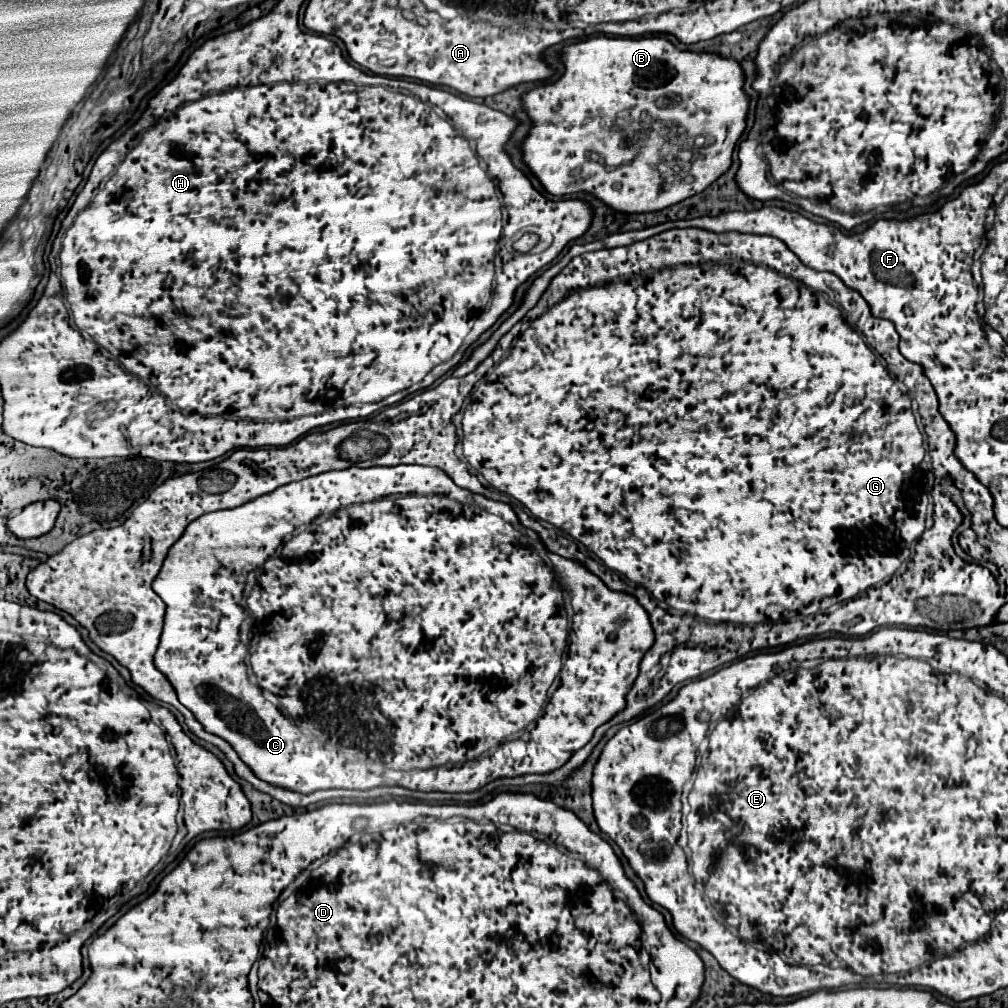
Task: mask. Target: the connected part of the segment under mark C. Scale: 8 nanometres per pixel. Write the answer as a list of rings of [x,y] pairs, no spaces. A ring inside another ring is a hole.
[[[400,464],[400,466],[392,466],[392,468],[386,468],[386,466],[374,466],[374,468],[358,468],[358,466],[352,466],[352,468],[346,468],[346,470],[324,472],[324,474],[318,474],[318,476],[310,476],[310,478],[306,478],[306,480],[298,480],[298,482],[290,482],[290,484],[286,484],[286,486],[280,486],[280,488],[276,488],[274,492],[270,492],[268,496],[260,496],[260,498],[248,502],[246,506],[232,508],[232,510],[218,510],[218,512],[212,512],[212,514],[204,514],[204,516],[196,518],[196,520],[184,530],[184,536],[170,548],[170,552],[168,552],[168,556],[166,556],[166,560],[164,560],[164,566],[162,566],[160,574],[156,576],[156,580],[154,580],[154,584],[152,584],[152,590],[154,590],[154,592],[164,600],[164,604],[166,604],[164,632],[162,632],[162,638],[160,638],[158,652],[156,652],[156,668],[170,680],[170,684],[174,686],[174,690],[176,690],[176,694],[178,694],[178,700],[180,700],[186,708],[190,708],[190,712],[196,716],[196,720],[200,720],[200,722],[204,724],[204,730],[208,730],[208,732],[218,734],[220,738],[224,738],[224,740],[236,750],[236,754],[250,766],[250,770],[252,770],[260,780],[270,782],[270,784],[276,784],[276,786],[282,786],[282,788],[296,790],[296,792],[300,792],[300,794],[310,794],[310,792],[324,790],[324,788],[370,790],[370,788],[380,786],[380,776],[386,776],[384,786],[394,786],[394,784],[396,784],[396,786],[404,786],[404,788],[408,788],[408,790],[422,790],[422,792],[430,792],[430,790],[440,790],[440,792],[470,792],[470,790],[482,788],[482,786],[488,784],[490,780],[504,778],[504,776],[512,778],[512,776],[524,776],[524,774],[546,774],[546,772],[552,772],[552,770],[564,766],[564,764],[568,762],[568,758],[570,758],[576,750],[580,750],[582,746],[586,746],[586,744],[590,742],[594,730],[596,730],[600,724],[608,722],[616,712],[620,712],[620,710],[624,708],[624,696],[626,696],[626,692],[628,692],[628,686],[632,686],[632,680],[638,676],[638,664],[640,664],[644,652],[654,644],[654,632],[652,632],[652,626],[650,626],[650,620],[648,620],[646,610],[636,602],[634,596],[622,594],[622,592],[612,592],[610,588],[606,588],[606,584],[604,584],[598,576],[594,576],[592,572],[584,570],[584,566],[580,566],[580,564],[574,562],[574,560],[566,560],[566,558],[562,558],[562,556],[550,554],[552,568],[546,566],[546,564],[542,562],[542,558],[530,548],[528,538],[537,539],[536,535],[532,533],[531,530],[523,528],[522,534],[522,532],[518,532],[514,526],[510,526],[508,522],[504,522],[500,516],[488,514],[488,512],[482,510],[482,508],[488,508],[488,512],[496,512],[496,514],[500,514],[500,516],[504,516],[504,518],[516,516],[514,510],[512,510],[508,504],[504,504],[504,502],[494,502],[494,500],[488,500],[488,498],[484,498],[484,496],[472,494],[472,492],[468,492],[468,490],[464,490],[464,488],[458,488],[458,486],[456,486],[444,472],[440,472],[438,468],[426,468],[426,466],[416,466],[416,464],[414,464],[414,466],[412,466],[412,464],[410,464],[410,466],[408,466],[408,464]],[[318,516],[332,516],[332,518],[320,522],[318,526],[316,526],[316,524],[310,524],[310,522],[316,520]],[[302,524],[304,524],[304,528],[300,528],[300,530],[296,532],[296,536],[292,536],[294,530],[296,530],[298,526],[302,526]],[[250,570],[256,570],[256,586],[252,588],[252,592],[250,592],[250,596],[248,596],[248,608],[252,608],[252,616],[254,616],[254,620],[256,620],[256,630],[254,630],[254,640],[250,642],[250,646],[246,646],[246,644],[242,644],[242,640],[240,640],[240,626],[242,626],[242,622],[248,618],[248,612],[244,612],[244,606],[242,606],[242,596],[244,596],[244,588],[246,588],[246,576],[248,576]],[[558,582],[560,582],[564,588],[568,588],[570,604],[572,604],[572,608],[574,608],[574,616],[572,616],[574,622],[572,622],[572,626],[570,626],[568,650],[566,650],[568,622],[566,622],[566,612],[564,612],[564,606],[562,606],[562,590],[560,590],[560,584],[558,584]],[[248,650],[250,650],[250,664],[252,664],[252,670],[254,670],[254,672],[270,672],[270,676],[256,676],[252,670],[248,670],[248,666],[246,666],[246,654],[248,654]],[[556,676],[560,678],[558,688],[552,692],[550,698],[546,698],[546,692],[548,692],[548,688],[550,688],[550,684],[554,682]]]

